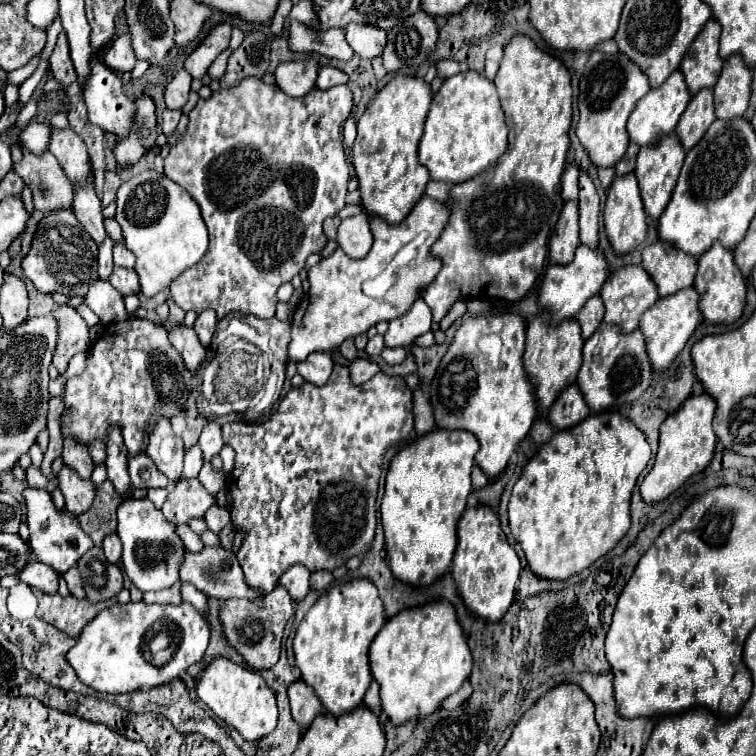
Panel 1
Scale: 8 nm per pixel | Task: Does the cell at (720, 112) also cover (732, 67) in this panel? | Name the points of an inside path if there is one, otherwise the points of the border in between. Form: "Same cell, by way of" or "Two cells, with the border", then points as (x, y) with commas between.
Same cell, by way of (732, 90)

